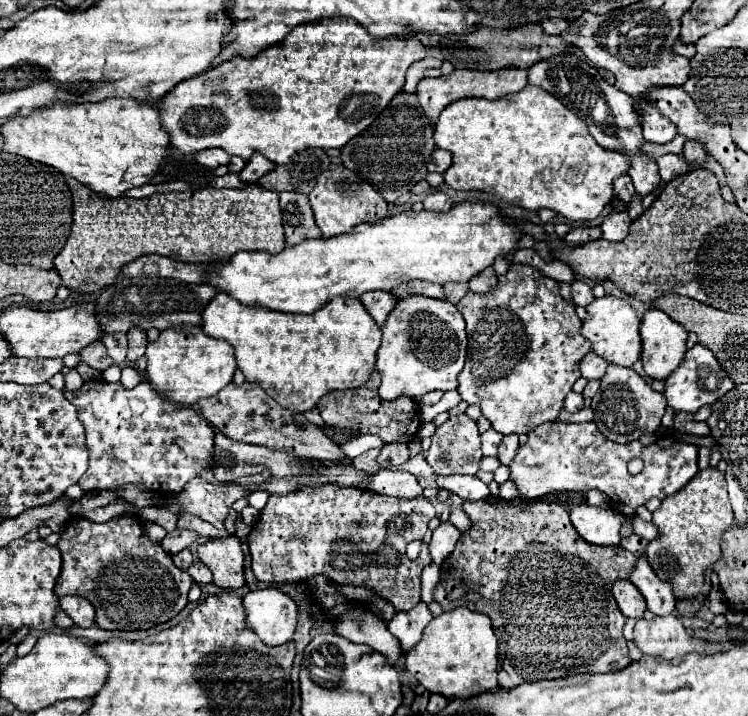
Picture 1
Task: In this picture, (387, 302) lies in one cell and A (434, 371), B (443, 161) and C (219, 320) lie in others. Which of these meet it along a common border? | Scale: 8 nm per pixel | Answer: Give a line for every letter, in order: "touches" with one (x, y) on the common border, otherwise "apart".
A: touches (390, 312)
B: apart
C: touches (369, 313)

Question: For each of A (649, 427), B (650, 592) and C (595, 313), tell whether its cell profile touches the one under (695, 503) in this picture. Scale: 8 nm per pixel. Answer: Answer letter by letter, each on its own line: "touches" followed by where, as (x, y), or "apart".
A: apart
B: touches (659, 577)
C: apart

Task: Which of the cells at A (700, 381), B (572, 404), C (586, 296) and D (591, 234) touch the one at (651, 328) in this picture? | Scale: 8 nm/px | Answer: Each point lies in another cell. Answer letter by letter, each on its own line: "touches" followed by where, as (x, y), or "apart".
A: touches (678, 366)
B: apart
C: apart
D: apart

